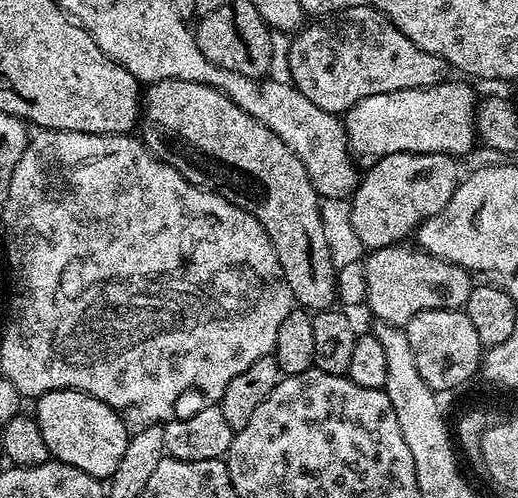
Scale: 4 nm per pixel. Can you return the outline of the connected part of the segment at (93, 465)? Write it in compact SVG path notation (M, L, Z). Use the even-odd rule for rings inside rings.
M50 390L39 395L33 417L49 448L51 458L100 480L110 479L129 449L129 437L120 411L85 392Z

